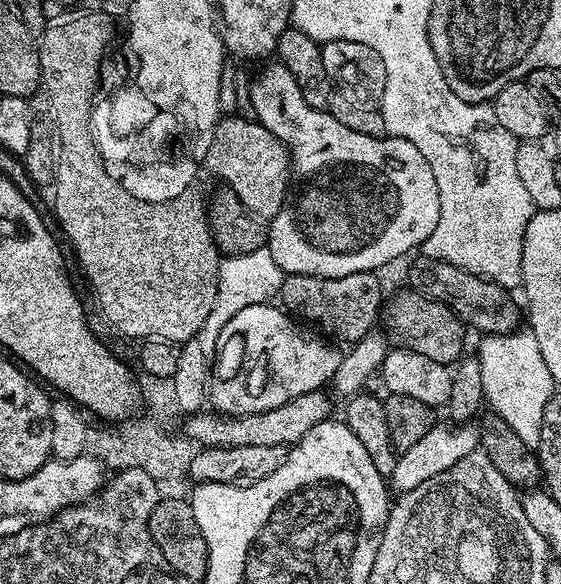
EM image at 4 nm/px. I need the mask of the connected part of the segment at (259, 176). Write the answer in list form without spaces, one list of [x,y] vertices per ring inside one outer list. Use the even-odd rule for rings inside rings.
[[[238,115],[220,118],[215,125],[213,143],[206,152],[205,167],[219,178],[255,214],[259,205],[267,201],[267,219],[278,212],[275,205],[285,205],[287,187],[291,180],[291,156],[288,149],[268,128],[257,120]]]

